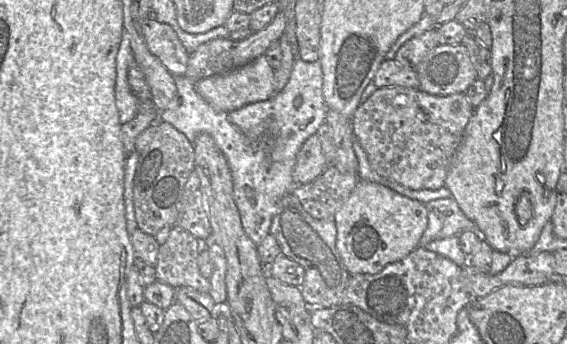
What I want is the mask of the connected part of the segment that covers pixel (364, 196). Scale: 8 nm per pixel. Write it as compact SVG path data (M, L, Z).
M360 179L351 195L335 213L334 221L337 230L336 248L348 272L351 275L377 274L388 264L403 259L419 247L420 239L428 226L428 213L425 204L384 185Z

